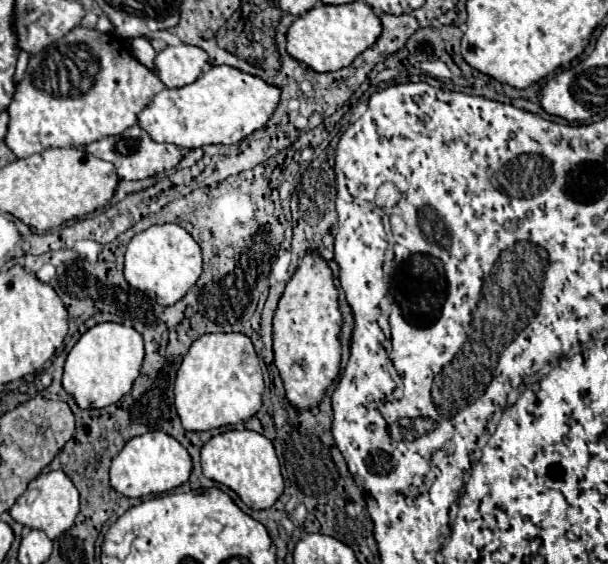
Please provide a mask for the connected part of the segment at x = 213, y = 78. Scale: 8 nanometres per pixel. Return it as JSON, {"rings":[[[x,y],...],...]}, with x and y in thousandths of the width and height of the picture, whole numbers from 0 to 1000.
{"rings":[[[377,115],[344,119],[321,147],[294,158],[268,158],[248,186],[229,200],[229,222],[258,250],[308,264],[357,254],[393,254],[416,232],[436,225],[456,193],[462,158],[429,137],[383,122]]]}

